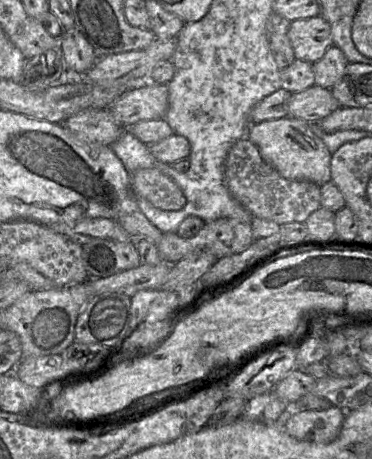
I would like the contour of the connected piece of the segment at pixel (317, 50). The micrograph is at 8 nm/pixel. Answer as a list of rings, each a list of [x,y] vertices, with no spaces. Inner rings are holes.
[[[321,16],[292,21],[287,35],[295,59],[311,64],[320,60],[333,45],[331,27]]]

